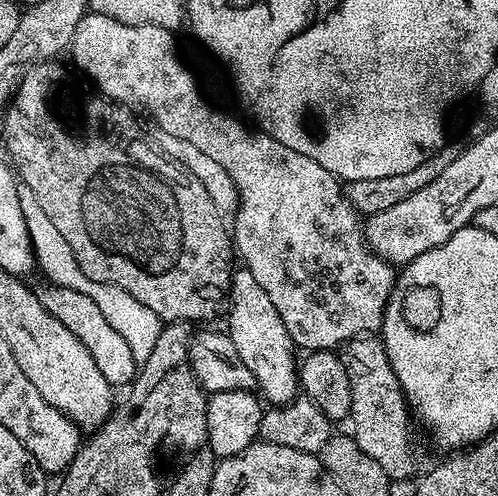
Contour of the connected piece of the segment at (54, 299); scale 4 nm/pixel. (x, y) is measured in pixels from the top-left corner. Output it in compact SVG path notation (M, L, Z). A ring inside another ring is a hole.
M45 284L46 286L37 289L37 296L42 306L54 318L58 318L60 322L71 333L82 341L91 356L98 365L98 370L101 370L102 376L112 384L114 388L120 388L131 385L138 371L138 362L130 351L130 346L126 343L126 338L114 330L103 317L102 310L92 298L82 294L80 291L71 290L70 287L58 287L53 284Z

